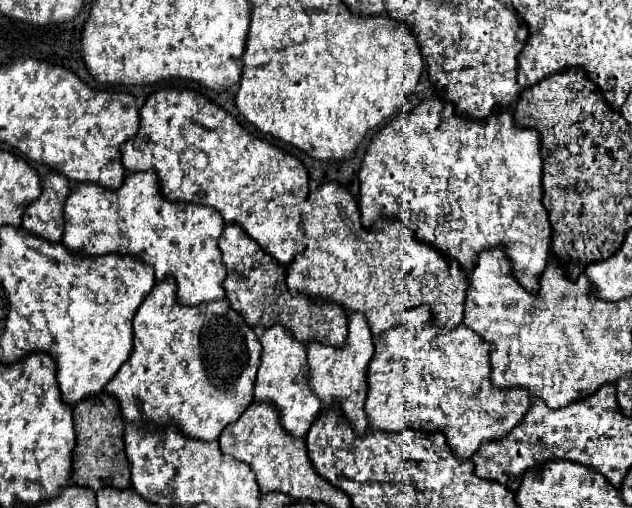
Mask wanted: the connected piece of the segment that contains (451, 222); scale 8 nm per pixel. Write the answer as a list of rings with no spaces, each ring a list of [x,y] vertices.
[[[438,98],[432,100],[424,100],[420,102],[418,108],[414,108],[408,114],[400,114],[394,122],[390,122],[384,130],[380,130],[372,142],[368,144],[368,152],[364,156],[362,162],[362,170],[360,170],[360,214],[362,214],[362,226],[364,228],[372,228],[374,222],[390,218],[390,220],[398,220],[400,224],[404,224],[406,228],[410,228],[416,236],[416,240],[430,244],[432,248],[436,248],[438,252],[442,252],[442,256],[454,260],[460,264],[460,268],[464,272],[472,272],[476,262],[478,262],[478,254],[482,250],[492,250],[492,248],[502,248],[504,254],[508,256],[508,260],[512,262],[512,276],[518,280],[518,284],[530,292],[536,294],[538,286],[540,286],[540,276],[546,270],[546,266],[550,264],[550,222],[548,222],[548,214],[542,206],[542,158],[540,158],[540,136],[536,130],[532,128],[516,128],[514,120],[512,120],[512,110],[504,110],[498,112],[490,118],[486,118],[486,122],[474,122],[470,118],[458,118],[454,114],[454,108],[450,102],[440,102]]]

